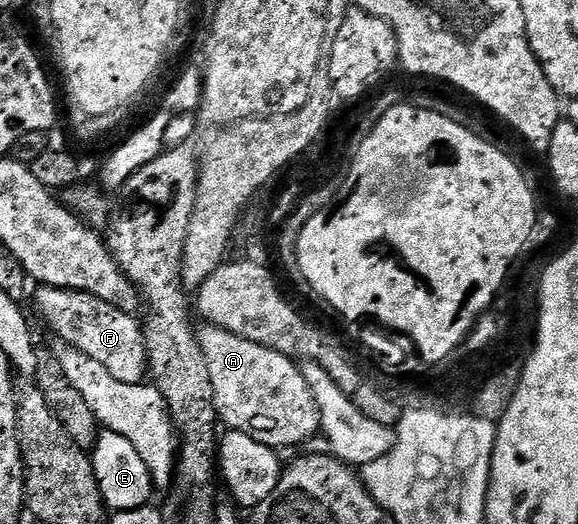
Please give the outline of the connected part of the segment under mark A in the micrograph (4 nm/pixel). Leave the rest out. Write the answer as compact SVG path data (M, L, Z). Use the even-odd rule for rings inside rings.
M205 323L197 329L199 347L203 351L203 359L207 359L207 371L211 371L211 387L213 388L213 406L222 426L232 432L251 435L259 443L269 446L274 451L282 451L288 445L301 445L313 436L318 436L321 427L321 416L315 403L315 395L311 387L307 387L298 362L291 357L284 357L271 347L263 347L259 343L251 343L251 339L243 339L231 331L223 331L219 327Z

